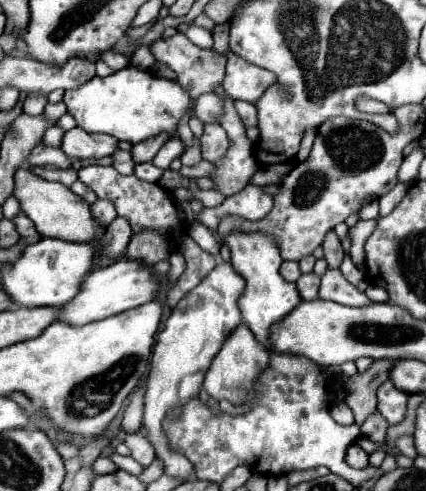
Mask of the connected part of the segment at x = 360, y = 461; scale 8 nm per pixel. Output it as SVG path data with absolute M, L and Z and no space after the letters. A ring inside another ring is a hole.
M351 444L351 448L347 450L345 460L347 460L347 464L349 464L351 468L365 468L365 466L369 464L369 454L367 454L361 446Z

